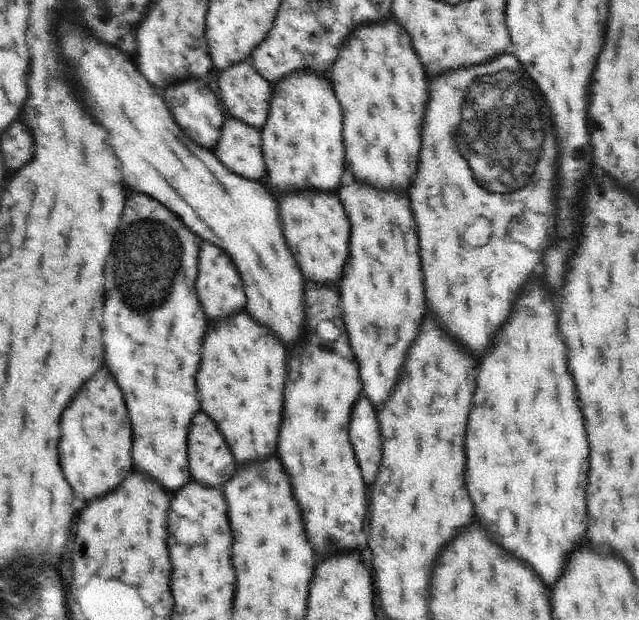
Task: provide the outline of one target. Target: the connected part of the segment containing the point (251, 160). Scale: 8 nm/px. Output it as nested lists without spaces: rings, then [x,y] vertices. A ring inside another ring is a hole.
[[[227,117],[216,143],[216,157],[246,179],[262,179],[266,175],[261,130],[239,119]]]

